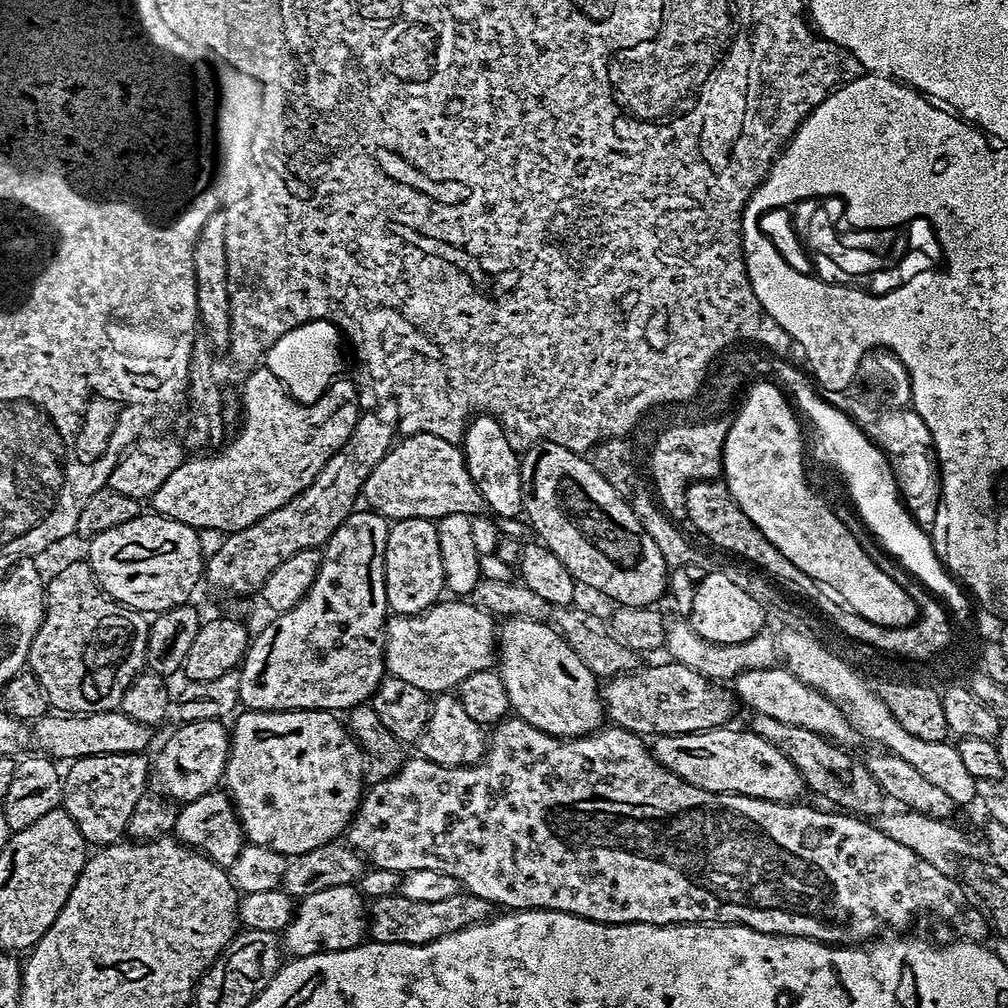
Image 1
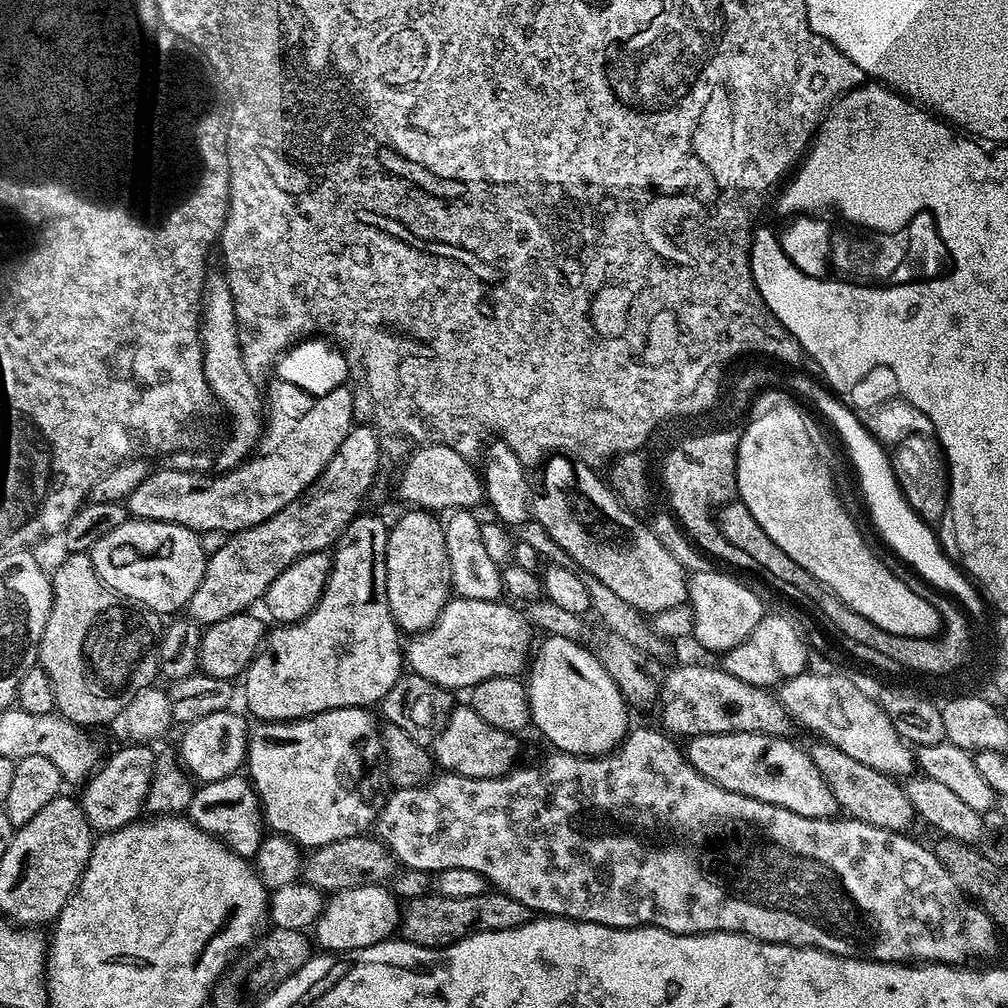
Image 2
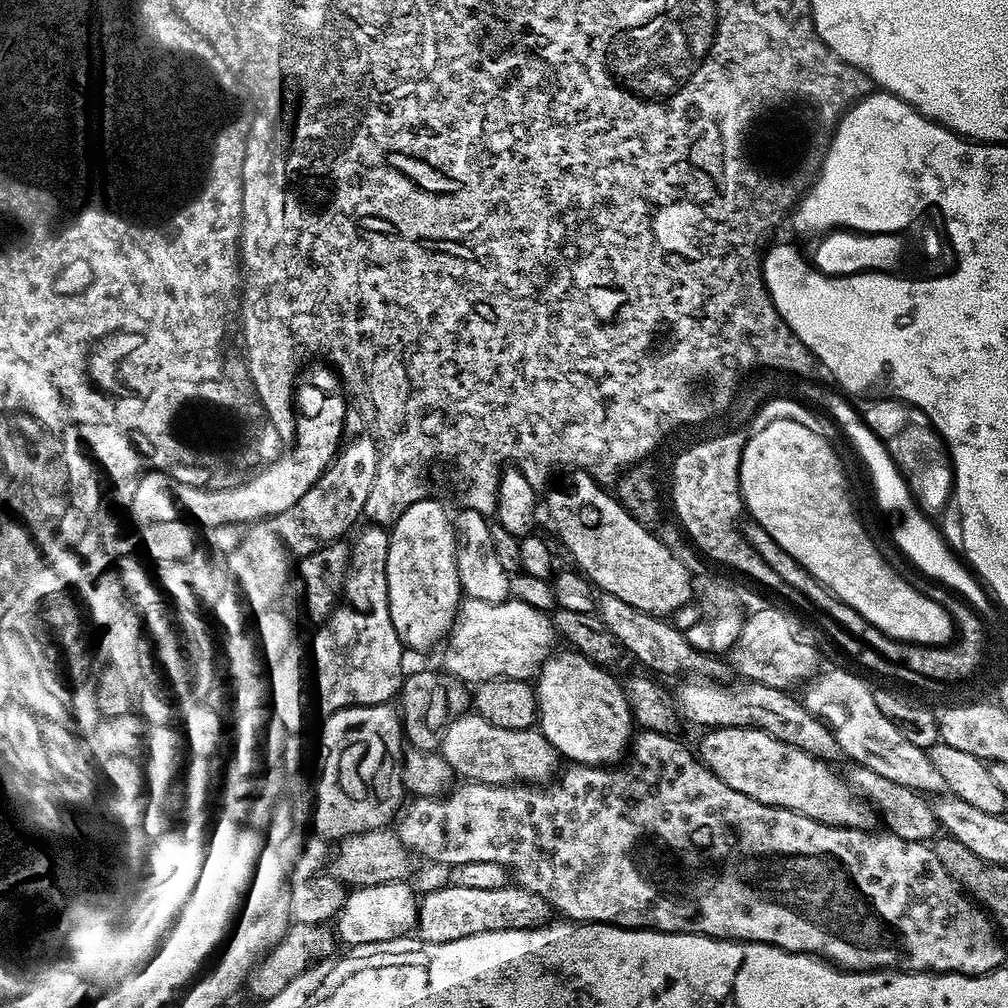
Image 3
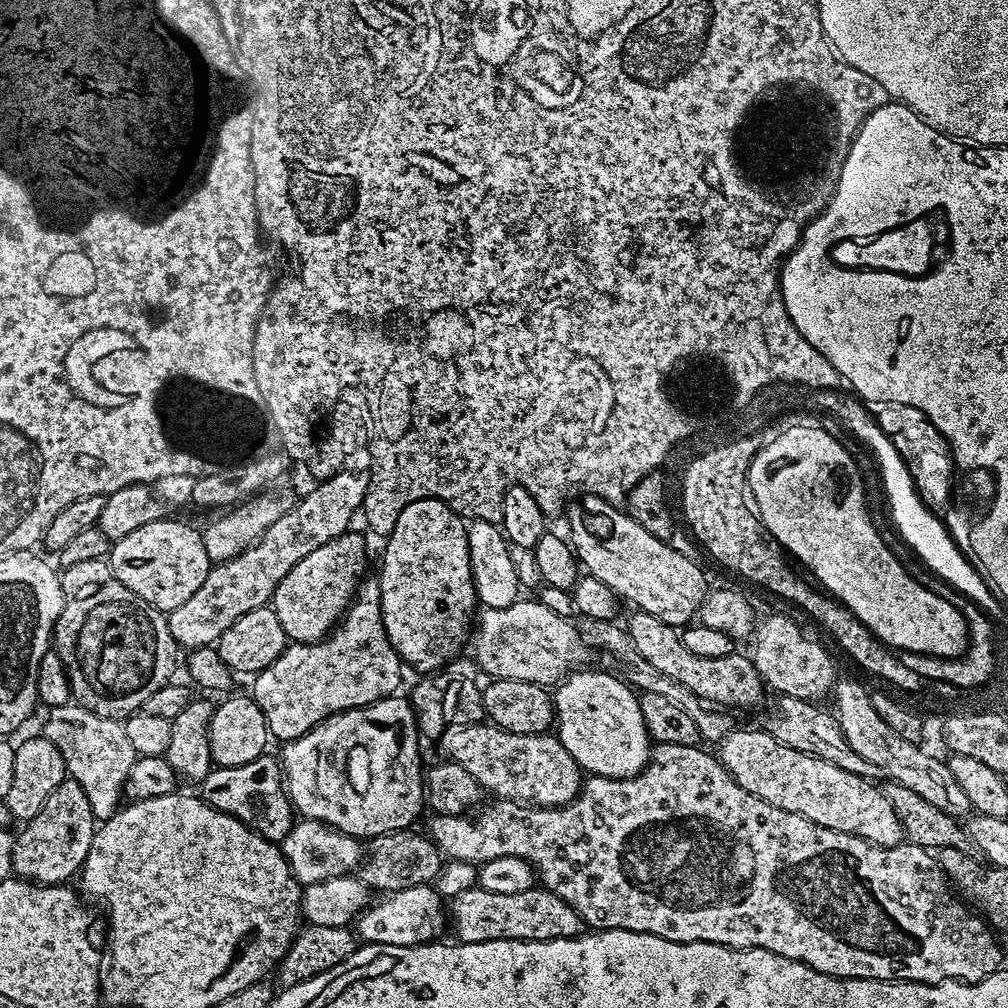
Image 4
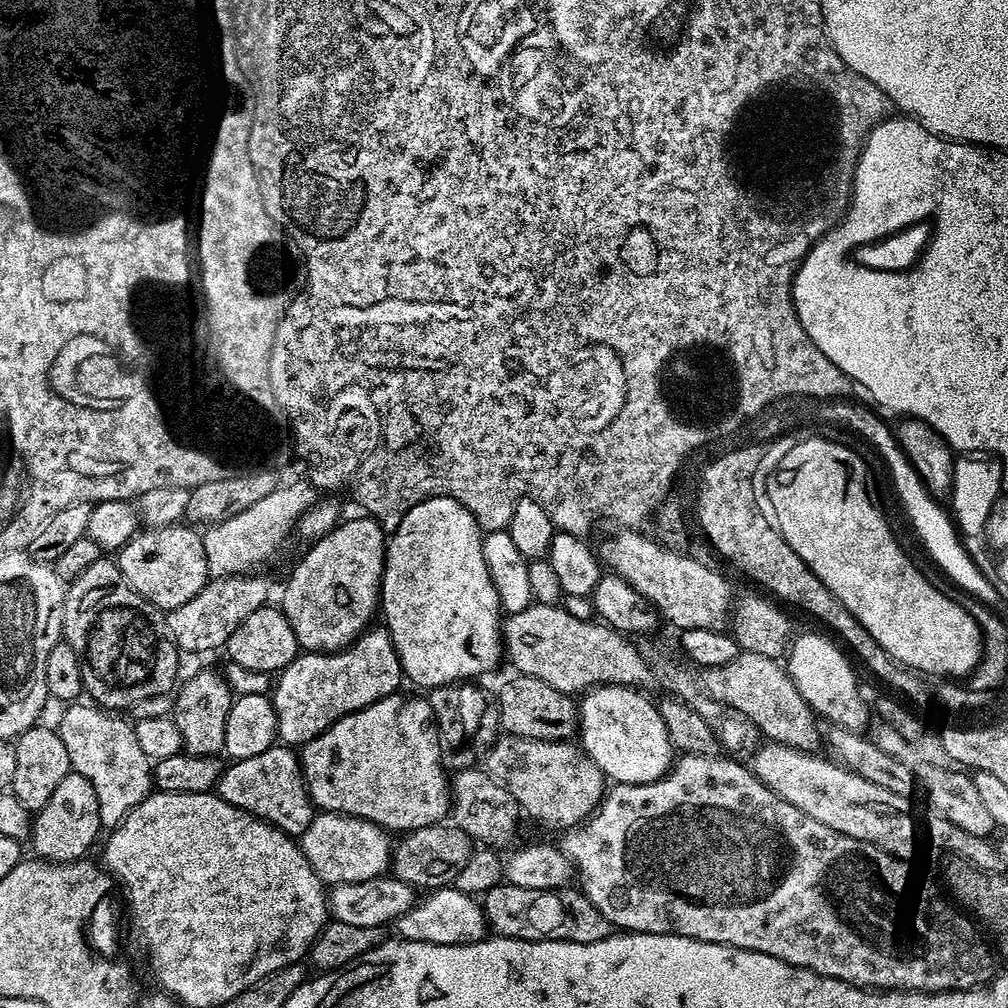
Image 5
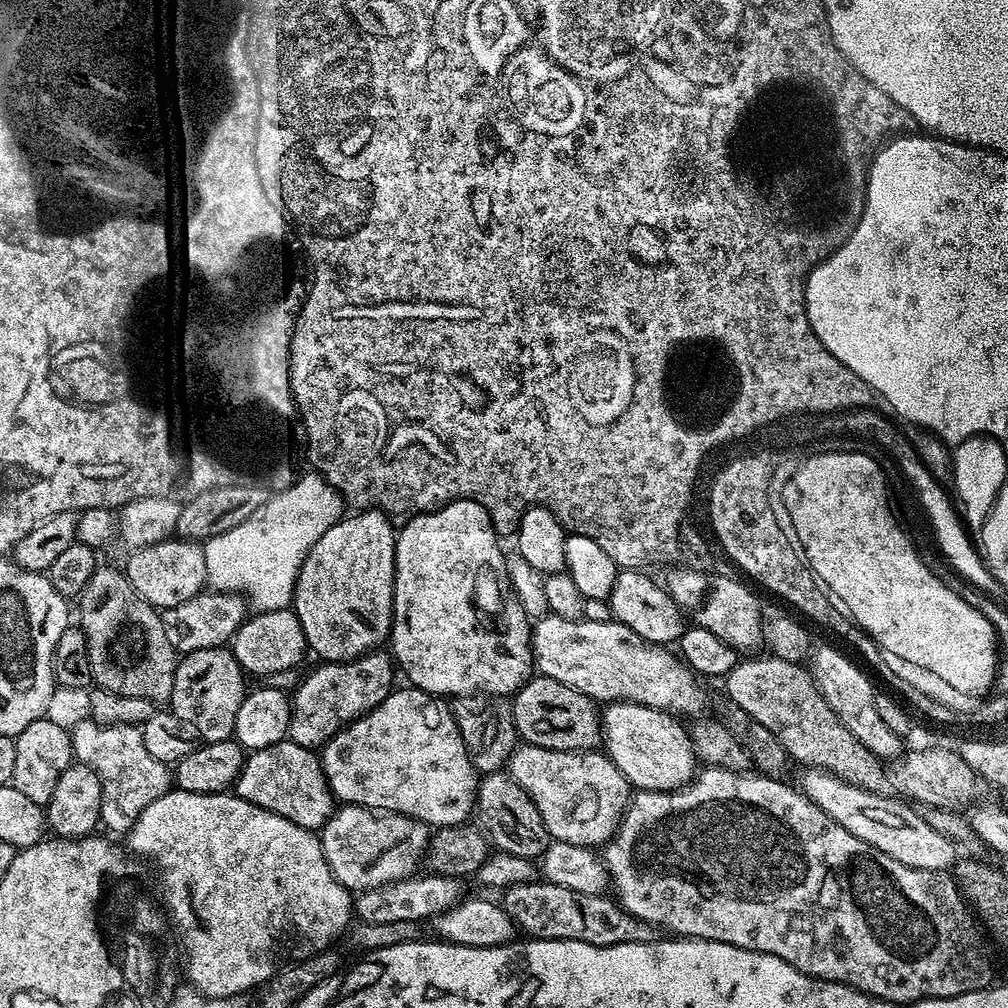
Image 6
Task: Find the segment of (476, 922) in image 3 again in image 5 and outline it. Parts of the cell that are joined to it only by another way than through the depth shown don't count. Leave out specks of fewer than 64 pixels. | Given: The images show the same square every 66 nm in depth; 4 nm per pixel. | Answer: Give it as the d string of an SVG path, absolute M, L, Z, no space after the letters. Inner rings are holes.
M501 882L489 889L482 896L482 907L484 917L488 919L488 927L496 936L508 936L511 940L569 940L570 942L578 942L579 944L589 944L590 942L598 942L605 940L606 937L613 935L614 929L612 923L604 918L602 914L598 914L598 910L594 906L594 902L590 902L585 898L584 893L572 886L554 889L526 889L523 886L516 886L507 882Z

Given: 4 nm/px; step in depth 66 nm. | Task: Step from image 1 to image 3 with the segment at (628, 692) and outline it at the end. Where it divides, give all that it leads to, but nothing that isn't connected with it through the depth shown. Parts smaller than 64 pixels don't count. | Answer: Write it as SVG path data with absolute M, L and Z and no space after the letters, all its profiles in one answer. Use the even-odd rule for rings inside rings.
M688 678L685 684L674 688L676 711L685 721L702 726L708 730L714 728L754 728L762 729L779 741L794 746L816 759L832 762L840 751L832 731L821 720L805 710L801 701L788 696L785 689L776 689L768 685L742 682L740 686L721 681L700 678Z

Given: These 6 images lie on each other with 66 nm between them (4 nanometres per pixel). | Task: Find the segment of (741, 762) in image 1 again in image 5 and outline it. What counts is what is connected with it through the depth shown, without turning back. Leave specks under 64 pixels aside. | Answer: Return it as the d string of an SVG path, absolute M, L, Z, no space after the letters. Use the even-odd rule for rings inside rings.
M764 742L751 757L750 767L778 798L790 802L790 806L798 806L798 810L810 818L818 818L822 826L873 844L891 856L911 857L916 848L916 824L904 809L905 799L828 760L823 760L820 754L802 752L786 744Z

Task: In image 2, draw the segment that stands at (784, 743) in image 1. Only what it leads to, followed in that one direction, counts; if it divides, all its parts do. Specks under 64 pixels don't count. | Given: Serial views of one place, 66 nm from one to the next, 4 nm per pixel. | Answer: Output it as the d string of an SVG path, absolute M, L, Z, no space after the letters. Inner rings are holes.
M823 742L816 744L813 749L809 749L809 758L834 796L837 807L845 815L851 819L864 821L868 825L892 831L907 829L906 826L915 819L916 815L909 799L904 795L903 787L893 777L855 761L833 744Z

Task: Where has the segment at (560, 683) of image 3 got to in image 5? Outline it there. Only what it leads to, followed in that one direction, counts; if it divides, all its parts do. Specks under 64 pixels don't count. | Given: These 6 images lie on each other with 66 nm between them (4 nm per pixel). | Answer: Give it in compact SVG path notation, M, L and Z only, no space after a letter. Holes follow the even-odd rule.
M601 684L578 704L578 740L584 753L604 771L609 781L618 784L661 780L674 763L674 749L659 707L640 692L643 691L623 684Z

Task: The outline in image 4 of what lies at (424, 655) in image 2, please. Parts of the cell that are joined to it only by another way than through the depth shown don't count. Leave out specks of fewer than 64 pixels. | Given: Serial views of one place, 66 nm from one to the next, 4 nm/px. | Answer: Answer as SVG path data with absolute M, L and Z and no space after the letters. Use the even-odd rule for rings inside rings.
M521 598L514 601L510 606L506 606L505 608L484 608L478 616L478 627L474 632L474 644L475 640L476 660L478 663L480 663L480 668L482 671L489 672L489 677L495 678L497 680L521 680L522 682L534 682L535 684L542 684L545 686L559 685L560 681L563 680L564 677L568 675L568 673L583 669L585 665L587 665L584 663L586 663L587 660L591 658L592 654L594 654L593 649L589 647L588 643L580 636L577 625L573 623L569 617L554 614L554 610L550 610L546 607L546 605L541 604L539 599L536 598L532 598L532 600Z

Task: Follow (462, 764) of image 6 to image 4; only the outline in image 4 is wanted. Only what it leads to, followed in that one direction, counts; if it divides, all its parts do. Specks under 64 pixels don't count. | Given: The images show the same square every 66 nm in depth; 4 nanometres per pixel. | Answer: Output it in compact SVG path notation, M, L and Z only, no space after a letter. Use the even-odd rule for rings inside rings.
M393 694L364 708L340 712L311 728L305 736L283 745L282 772L286 777L289 799L303 819L323 821L357 838L371 838L387 832L411 829L420 811L426 808L422 768L420 772L420 744L422 733L416 722L416 709L405 697L403 700L400 694Z

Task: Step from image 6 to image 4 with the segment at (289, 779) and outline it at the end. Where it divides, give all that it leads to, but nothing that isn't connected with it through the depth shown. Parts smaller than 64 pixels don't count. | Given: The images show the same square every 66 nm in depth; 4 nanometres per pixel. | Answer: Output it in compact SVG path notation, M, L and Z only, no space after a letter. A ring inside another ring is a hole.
M271 754L254 758L254 762L246 762L242 766L213 767L203 780L202 789L202 798L206 803L237 816L249 826L254 825L256 831L267 840L281 842L294 825L294 807L282 783L282 764Z

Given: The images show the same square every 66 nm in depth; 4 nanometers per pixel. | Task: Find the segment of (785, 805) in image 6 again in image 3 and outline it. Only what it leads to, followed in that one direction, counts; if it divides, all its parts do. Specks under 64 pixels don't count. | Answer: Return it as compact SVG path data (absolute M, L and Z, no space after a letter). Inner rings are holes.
M637 731L630 752L631 755L636 755L632 764L624 762L619 766L568 766L559 773L558 779L547 787L464 782L461 783L461 788L453 787L442 796L417 796L407 801L402 815L395 821L396 837L408 847L409 852L417 857L425 856L424 860L428 862L449 866L460 863L500 863L508 869L519 887L533 892L538 898L546 898L553 910L557 913L565 912L568 915L565 917L572 922L615 924L618 928L639 928L657 932L695 932L697 936L715 936L718 940L772 944L787 952L807 952L810 956L818 956L821 960L827 960L837 968L849 972L895 970L960 972L964 976L985 976L987 972L995 972L1005 963L1004 948L999 940L1001 937L989 913L962 894L956 880L950 878L946 870L942 870L942 862L938 862L935 847L893 836L888 830L839 828L833 824L823 824L809 816L758 802L738 790L730 790L726 782L708 771L708 767L694 755L693 749L691 752L690 749L683 748L676 738L664 736L661 732ZM888 904L896 907L896 921L892 924L893 932L889 936Z

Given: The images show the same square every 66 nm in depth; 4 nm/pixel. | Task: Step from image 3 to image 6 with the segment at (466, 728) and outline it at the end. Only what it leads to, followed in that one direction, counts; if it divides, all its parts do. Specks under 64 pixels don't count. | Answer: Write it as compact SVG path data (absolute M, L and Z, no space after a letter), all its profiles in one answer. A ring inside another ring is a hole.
M523 742L517 743L516 747L509 753L506 761L506 775L518 785L529 799L532 800L532 806L535 815L540 817L541 822L544 823L544 831L553 841L560 841L562 843L572 843L574 846L591 849L592 844L600 843L608 834L608 787L612 784L612 779L617 779L618 773L616 767L612 765L611 760L603 751L591 752L585 750L582 752L571 752L570 750L546 750L542 746L534 746L533 744L525 744Z

